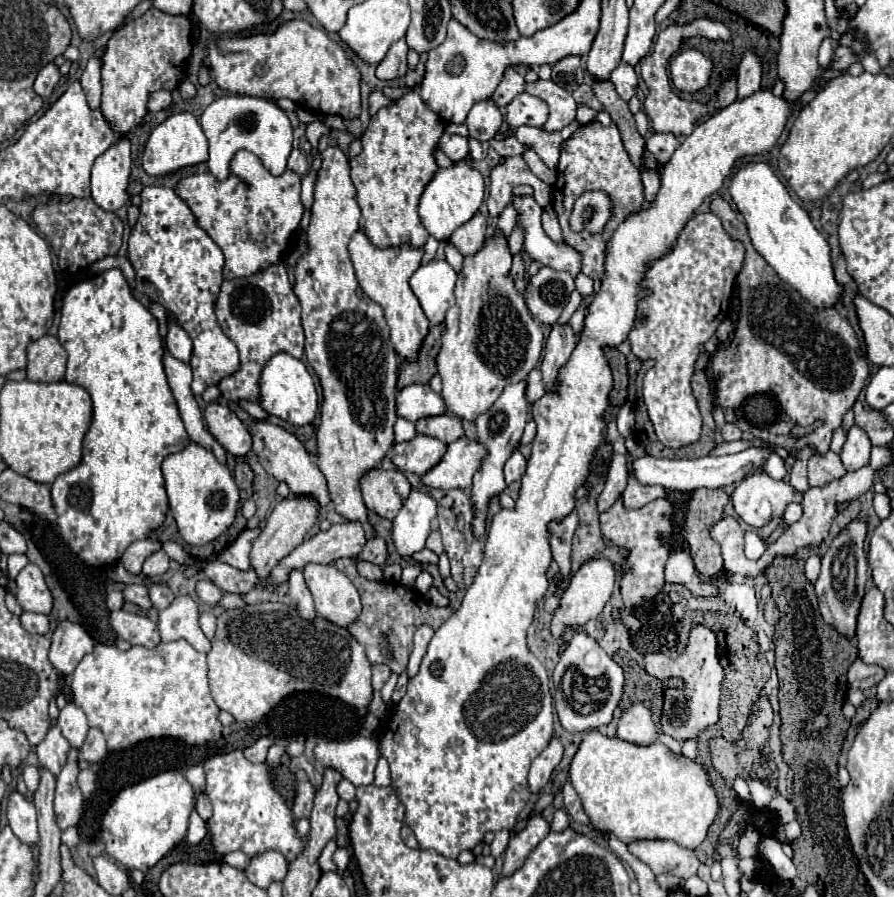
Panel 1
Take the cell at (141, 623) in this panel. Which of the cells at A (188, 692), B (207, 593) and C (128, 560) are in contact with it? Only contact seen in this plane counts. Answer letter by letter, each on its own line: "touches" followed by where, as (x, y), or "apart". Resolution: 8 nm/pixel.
A: touches (145, 646)
B: apart
C: apart

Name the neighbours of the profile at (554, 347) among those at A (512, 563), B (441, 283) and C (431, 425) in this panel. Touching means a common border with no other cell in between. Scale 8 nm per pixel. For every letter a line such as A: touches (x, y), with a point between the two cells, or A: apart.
A: touches (562, 367)
B: apart
C: apart

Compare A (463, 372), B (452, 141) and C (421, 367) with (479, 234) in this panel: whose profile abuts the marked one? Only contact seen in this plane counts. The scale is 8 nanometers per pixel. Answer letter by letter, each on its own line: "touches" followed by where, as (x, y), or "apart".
A: touches (477, 250)
B: apart
C: apart

